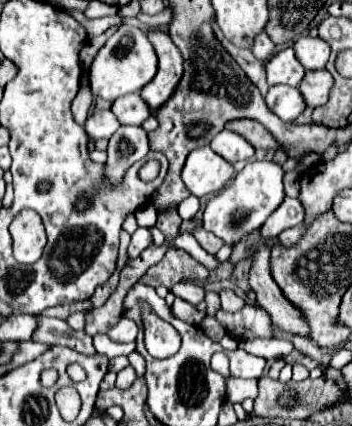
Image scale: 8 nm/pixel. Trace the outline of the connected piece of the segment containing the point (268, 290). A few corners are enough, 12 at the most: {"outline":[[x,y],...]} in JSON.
{"outline":[[270,249],[250,257],[258,305],[282,331],[308,337],[300,311],[270,275]]}

